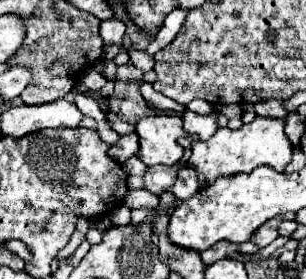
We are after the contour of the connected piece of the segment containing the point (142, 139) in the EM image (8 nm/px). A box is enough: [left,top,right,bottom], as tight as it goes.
[135,116,183,166]

